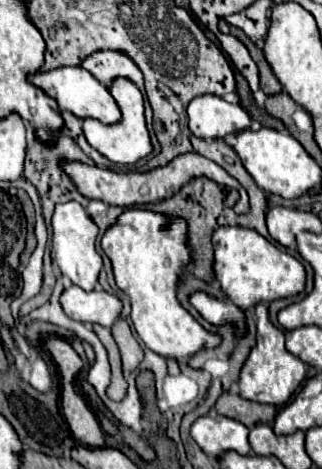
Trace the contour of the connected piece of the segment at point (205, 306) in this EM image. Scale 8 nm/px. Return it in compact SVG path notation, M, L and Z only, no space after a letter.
M205 293L191 295L191 303L209 323L215 323L215 325L243 319L243 311L239 307L235 307L233 303L223 303L219 299L207 297Z

